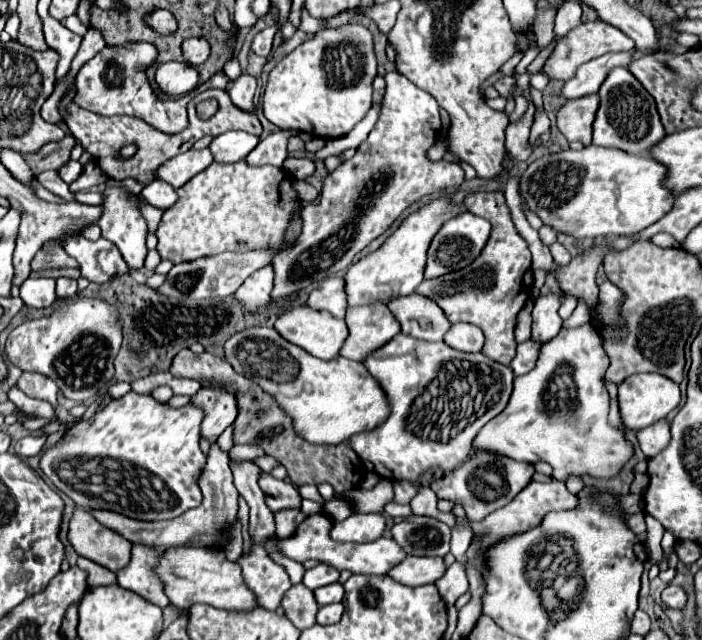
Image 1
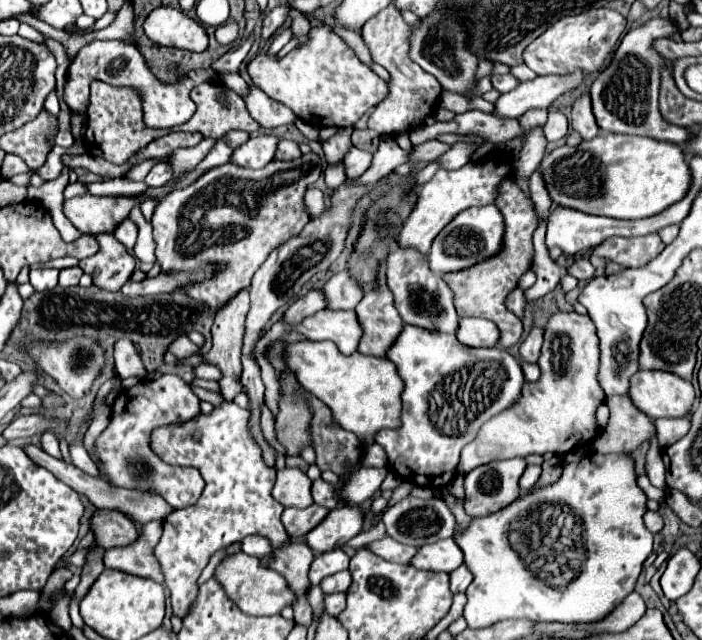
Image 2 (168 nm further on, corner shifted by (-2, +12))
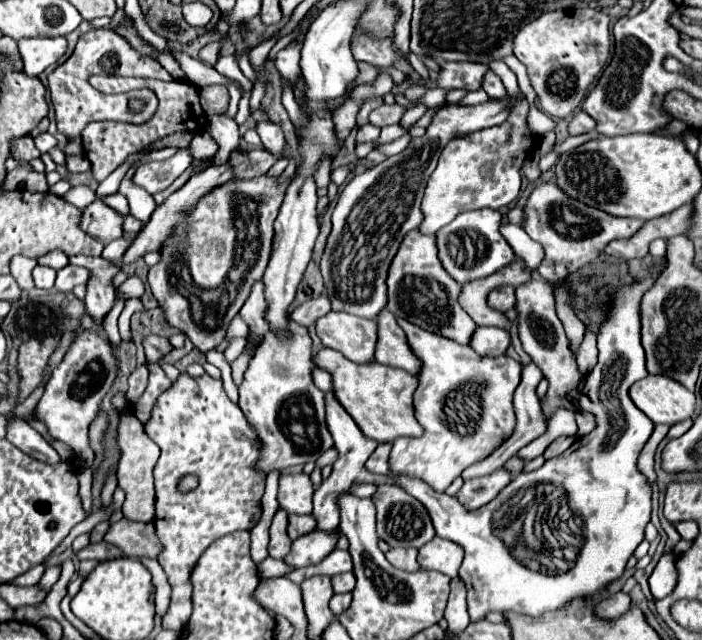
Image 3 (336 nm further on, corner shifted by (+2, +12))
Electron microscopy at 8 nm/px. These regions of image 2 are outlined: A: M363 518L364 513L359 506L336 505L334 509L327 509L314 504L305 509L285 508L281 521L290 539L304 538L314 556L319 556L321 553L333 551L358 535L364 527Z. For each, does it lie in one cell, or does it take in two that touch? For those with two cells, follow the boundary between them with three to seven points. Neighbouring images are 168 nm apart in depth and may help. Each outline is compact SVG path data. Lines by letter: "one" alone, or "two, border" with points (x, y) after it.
A: two, border (330, 509), (322, 520), (306, 533), (304, 537)

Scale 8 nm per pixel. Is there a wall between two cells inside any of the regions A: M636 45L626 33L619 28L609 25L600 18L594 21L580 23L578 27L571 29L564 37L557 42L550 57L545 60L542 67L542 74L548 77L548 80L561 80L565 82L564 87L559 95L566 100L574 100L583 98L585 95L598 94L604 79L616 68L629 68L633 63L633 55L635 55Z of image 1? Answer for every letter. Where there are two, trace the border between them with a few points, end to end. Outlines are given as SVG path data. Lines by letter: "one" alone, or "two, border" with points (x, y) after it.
A: two, border (635, 49), (631, 48), (601, 54), (583, 62), (565, 82)

